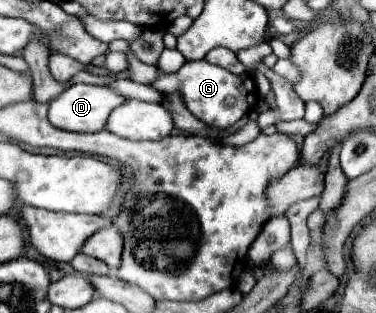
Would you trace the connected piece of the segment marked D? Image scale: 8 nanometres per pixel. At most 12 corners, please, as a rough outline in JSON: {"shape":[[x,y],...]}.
{"shape":[[70,85],[50,101],[48,121],[96,133],[126,101],[100,85]]}

